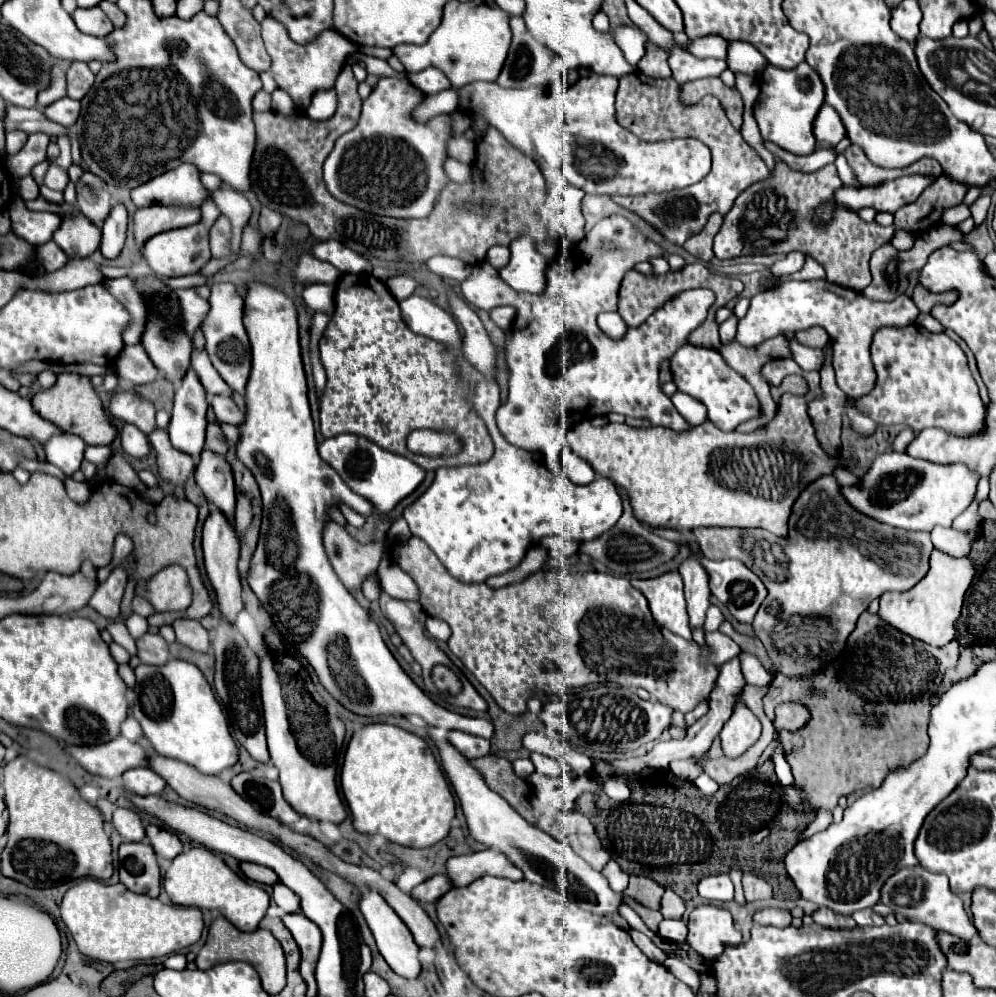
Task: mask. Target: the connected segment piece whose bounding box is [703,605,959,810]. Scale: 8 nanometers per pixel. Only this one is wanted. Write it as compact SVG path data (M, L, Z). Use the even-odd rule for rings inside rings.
M725 605L719 607L727 619L720 625L719 631L733 639L741 651L758 656L775 680L771 688L770 685L765 688L745 685L742 700L763 724L763 732L761 738L739 758L723 756L719 760L711 758L703 764L703 772L711 776L717 784L727 784L733 778L755 768L759 756L777 734L777 740L793 774L793 784L783 788L789 804L793 808L833 810L843 794L849 796L851 792L863 788L879 788L889 770L911 764L917 756L923 756L927 752L927 724L931 710L929 696L937 692L945 670L955 666L959 660L959 644L955 640L951 640L943 648L929 648L927 644L909 640L909 636L901 636L901 632L893 632L891 628L887 628L887 624L881 624L877 614L865 612L857 620L855 634L851 634L847 640L847 650L843 652L843 656L827 666L827 672L811 680L791 680L781 674L775 676L771 660L762 643L755 637L745 635L751 634L751 626L737 624L737 620L733 620ZM809 686L823 688L825 696L821 694L821 698L811 698ZM791 698L803 698L803 704L809 706L809 710L799 702L791 702ZM875 712L881 716L881 724L869 724L865 720L865 714ZM805 722L809 724L805 726ZM775 728L783 732L777 732Z

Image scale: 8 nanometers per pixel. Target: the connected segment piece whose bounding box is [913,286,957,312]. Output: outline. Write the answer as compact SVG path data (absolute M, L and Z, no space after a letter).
M917 286L915 292L913 292L913 302L917 304L917 308L919 308L921 312L931 312L931 308L933 308L935 304L949 304L949 302L953 302L953 300L957 300L955 292L931 294L931 292L925 292L921 286Z

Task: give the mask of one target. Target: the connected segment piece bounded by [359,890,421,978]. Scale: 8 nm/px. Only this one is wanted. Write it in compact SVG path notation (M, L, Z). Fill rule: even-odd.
M363 890L361 892L359 910L361 910L363 918L367 920L367 926L375 936L377 948L379 948L381 956L385 958L385 962L391 966L391 970L397 972L403 978L417 978L419 972L421 972L421 964L419 964L419 958L417 958L419 948L413 942L413 936L411 936L409 928L405 928L403 920L385 904L385 900L375 890Z

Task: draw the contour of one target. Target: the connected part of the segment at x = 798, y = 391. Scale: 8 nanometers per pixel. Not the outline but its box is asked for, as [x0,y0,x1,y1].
[770,376,808,404]

